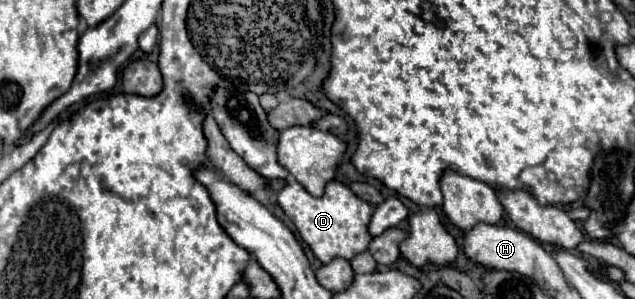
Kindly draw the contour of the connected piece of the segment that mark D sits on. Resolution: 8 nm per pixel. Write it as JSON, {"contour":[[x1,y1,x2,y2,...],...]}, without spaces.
{"contour":[[290,176,286,178,286,188,278,192,278,204,286,212,286,216,294,222,304,242,310,244,314,256,322,264,328,264,334,258,352,260,358,252,366,252,368,244,372,242,368,224,370,216,374,214,374,206,358,198,346,184,338,180,332,180,326,186,322,198,314,198,310,196,310,192,306,192,306,188,302,188,302,184,298,184,298,180]]}

